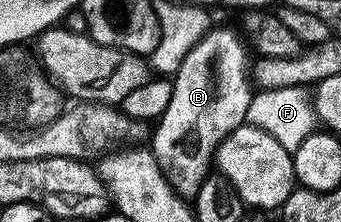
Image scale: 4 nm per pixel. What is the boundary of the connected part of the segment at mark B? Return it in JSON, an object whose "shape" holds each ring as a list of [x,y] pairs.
{"shape":[[[213,27],[193,48],[178,66],[172,80],[173,96],[164,113],[158,118],[160,125],[152,136],[150,151],[160,163],[160,169],[168,178],[168,183],[185,198],[195,197],[210,175],[216,149],[231,132],[248,119],[248,107],[254,95],[253,89],[244,82],[242,76],[242,56],[244,48],[240,40],[228,28]]]}

